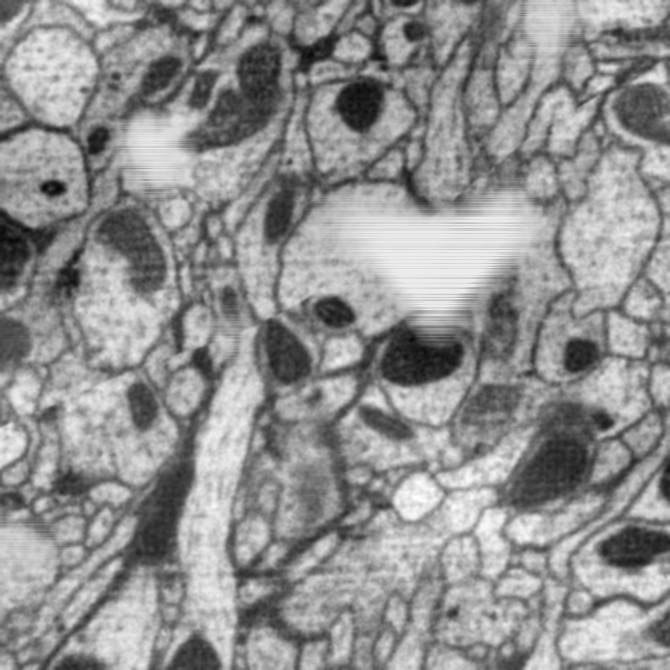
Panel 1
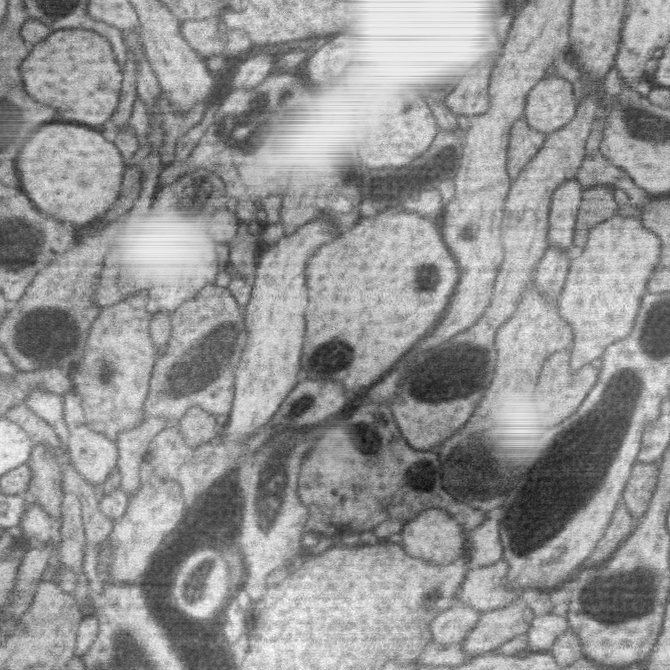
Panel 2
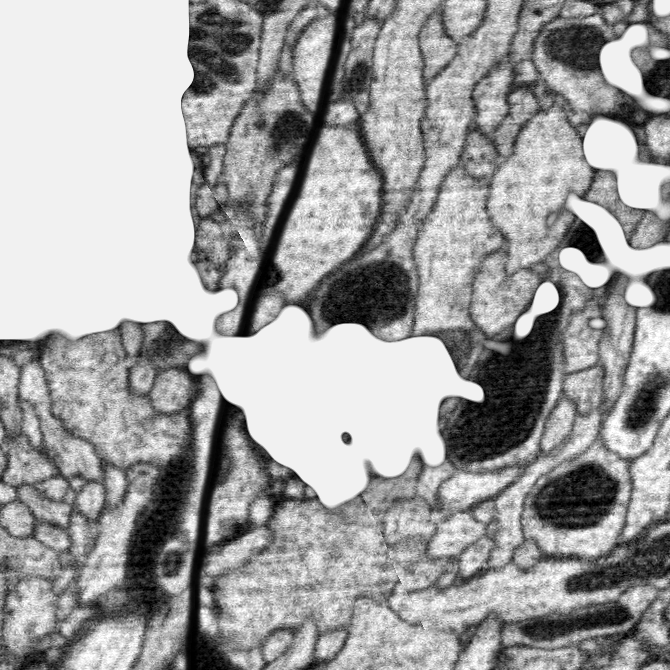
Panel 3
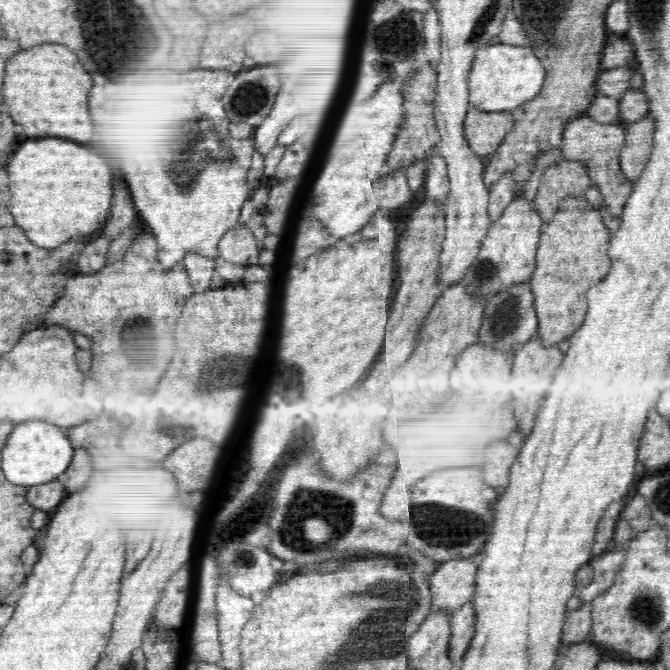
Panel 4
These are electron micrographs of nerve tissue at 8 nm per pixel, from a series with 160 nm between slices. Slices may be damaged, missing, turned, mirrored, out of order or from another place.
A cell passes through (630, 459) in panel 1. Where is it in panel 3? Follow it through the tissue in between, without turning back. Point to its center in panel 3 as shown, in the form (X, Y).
(559, 426)

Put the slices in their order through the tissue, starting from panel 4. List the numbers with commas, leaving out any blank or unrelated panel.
4, 2, 3, 1

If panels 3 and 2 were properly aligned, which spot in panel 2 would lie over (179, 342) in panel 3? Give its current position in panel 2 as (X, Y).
(210, 368)

